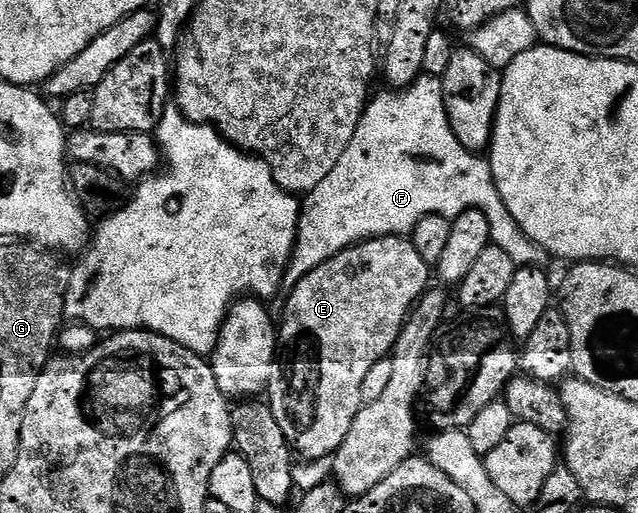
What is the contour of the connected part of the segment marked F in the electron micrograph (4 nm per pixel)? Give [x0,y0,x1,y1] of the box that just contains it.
[277,76,548,300]

